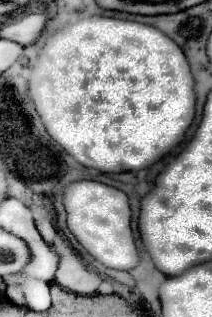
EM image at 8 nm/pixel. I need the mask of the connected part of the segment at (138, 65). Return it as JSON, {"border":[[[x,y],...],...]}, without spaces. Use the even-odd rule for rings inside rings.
{"border":[[[89,16],[57,28],[27,78],[27,94],[47,134],[79,164],[99,172],[141,170],[169,154],[195,116],[193,76],[183,50],[155,26],[111,16]]]}

